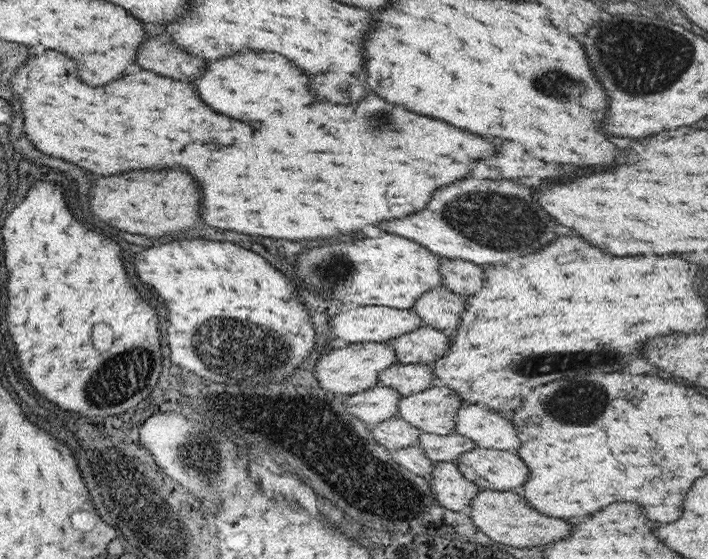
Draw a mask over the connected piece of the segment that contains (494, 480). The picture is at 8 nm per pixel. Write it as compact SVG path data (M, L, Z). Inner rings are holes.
M475 447L458 456L453 463L480 491L517 491L529 476L529 470L521 464L515 450Z

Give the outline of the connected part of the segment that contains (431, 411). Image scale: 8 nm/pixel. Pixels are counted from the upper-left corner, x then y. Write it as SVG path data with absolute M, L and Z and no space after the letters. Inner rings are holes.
M435 385L427 390L400 397L398 402L399 418L418 428L422 433L448 435L454 432L456 412L463 406L462 398L458 397L449 387Z

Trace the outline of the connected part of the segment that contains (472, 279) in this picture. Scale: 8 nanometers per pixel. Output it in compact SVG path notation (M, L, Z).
M439 257L439 278L443 286L461 297L471 296L481 290L484 278L477 264L458 258Z

